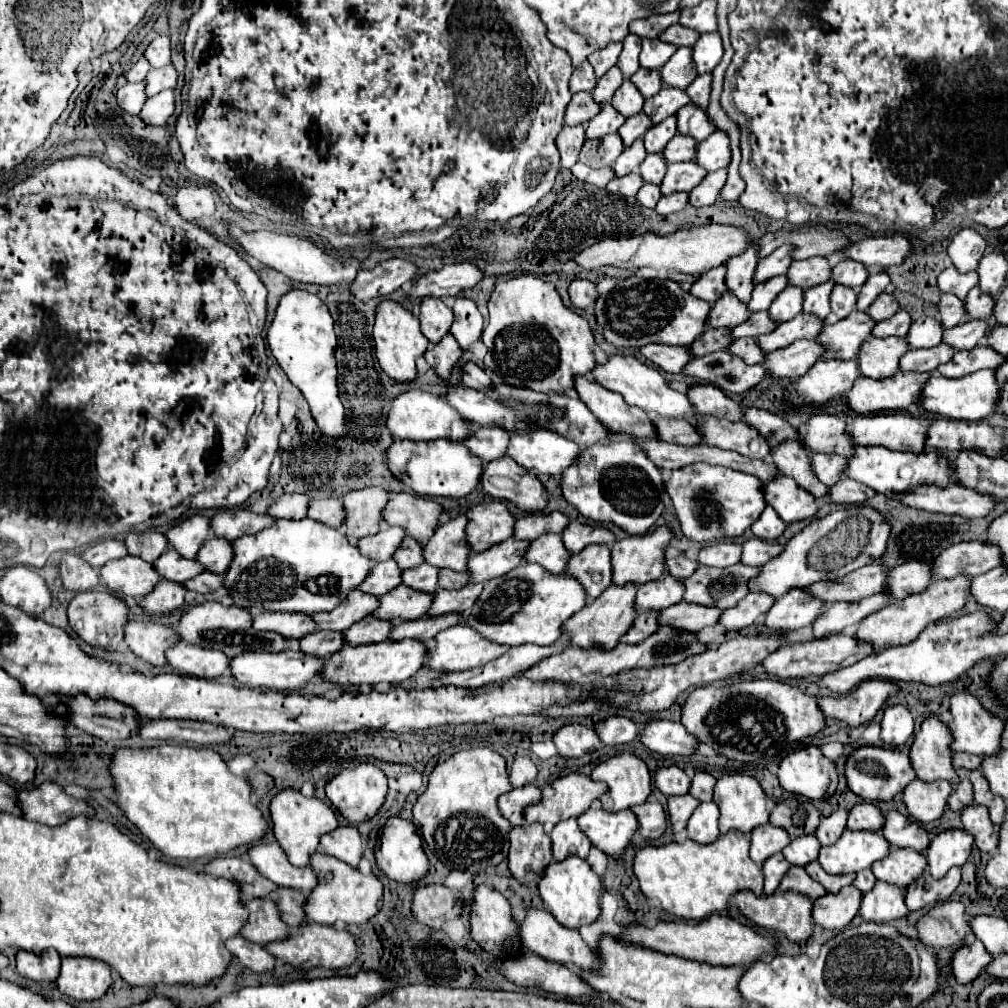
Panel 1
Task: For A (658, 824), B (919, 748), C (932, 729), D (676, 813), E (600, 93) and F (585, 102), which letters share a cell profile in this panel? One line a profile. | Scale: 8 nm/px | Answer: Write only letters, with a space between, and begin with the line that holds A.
A
B C
D
E
F

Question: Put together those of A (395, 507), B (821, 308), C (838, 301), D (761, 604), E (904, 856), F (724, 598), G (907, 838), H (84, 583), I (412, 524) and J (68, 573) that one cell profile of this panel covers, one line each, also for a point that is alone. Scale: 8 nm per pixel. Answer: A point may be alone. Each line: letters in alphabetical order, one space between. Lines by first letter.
A I
B
C
D
E
F
G
H J

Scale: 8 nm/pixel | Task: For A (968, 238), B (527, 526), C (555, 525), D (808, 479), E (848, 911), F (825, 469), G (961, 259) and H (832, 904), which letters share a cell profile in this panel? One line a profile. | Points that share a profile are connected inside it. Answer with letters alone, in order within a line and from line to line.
A G
B C
D
E H
F

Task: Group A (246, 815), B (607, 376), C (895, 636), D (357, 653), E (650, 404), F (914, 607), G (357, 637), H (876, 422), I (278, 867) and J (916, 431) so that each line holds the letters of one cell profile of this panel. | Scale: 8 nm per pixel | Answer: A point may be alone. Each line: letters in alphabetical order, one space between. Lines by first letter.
A
B E
C F
D
G
H J
I

